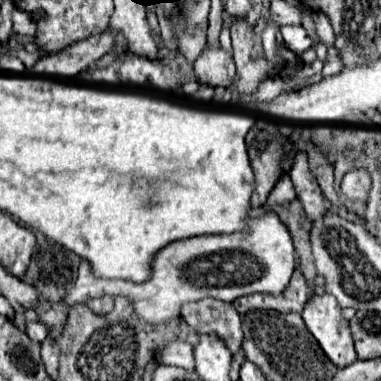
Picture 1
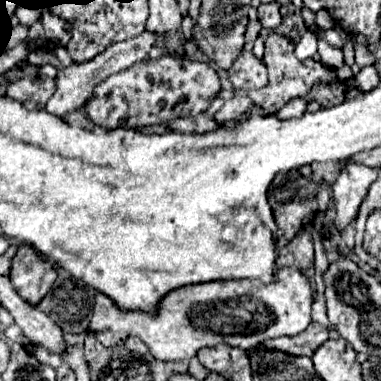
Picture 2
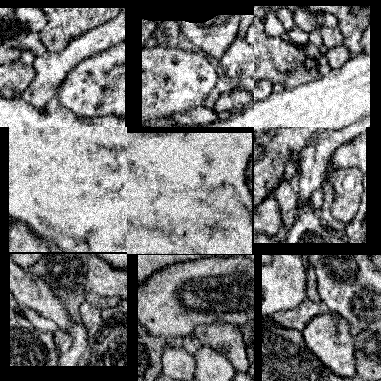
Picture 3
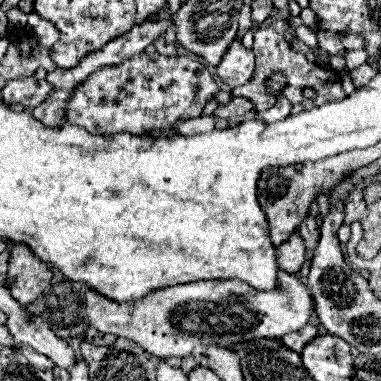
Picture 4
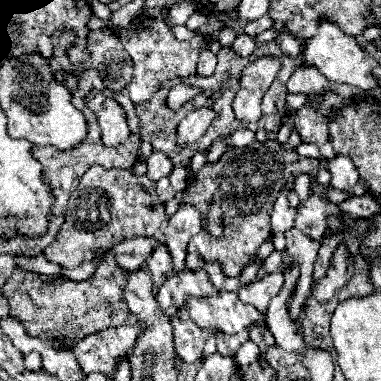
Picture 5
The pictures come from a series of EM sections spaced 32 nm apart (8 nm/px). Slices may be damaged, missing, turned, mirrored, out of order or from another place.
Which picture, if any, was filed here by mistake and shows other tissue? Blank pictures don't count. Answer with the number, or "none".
5

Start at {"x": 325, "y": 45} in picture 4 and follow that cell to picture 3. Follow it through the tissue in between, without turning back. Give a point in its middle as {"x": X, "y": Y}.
{"x": 307, "y": 21}

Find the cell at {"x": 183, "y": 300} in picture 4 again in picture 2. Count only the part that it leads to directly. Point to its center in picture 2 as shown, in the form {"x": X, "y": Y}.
{"x": 240, "y": 313}

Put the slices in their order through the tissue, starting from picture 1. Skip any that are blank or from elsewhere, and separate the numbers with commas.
1, 2, 3, 4

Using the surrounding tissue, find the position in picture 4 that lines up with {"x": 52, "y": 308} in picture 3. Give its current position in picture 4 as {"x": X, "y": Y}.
{"x": 51, "y": 345}

